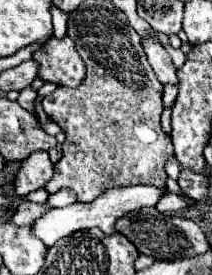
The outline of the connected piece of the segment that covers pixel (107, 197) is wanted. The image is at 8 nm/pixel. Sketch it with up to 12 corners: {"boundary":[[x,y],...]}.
{"boundary":[[152,185],[108,189],[48,211],[32,225],[46,247],[74,231],[116,233],[120,215],[154,207]]}

